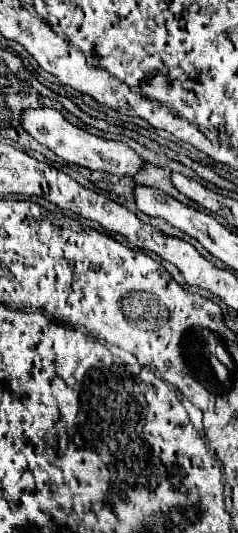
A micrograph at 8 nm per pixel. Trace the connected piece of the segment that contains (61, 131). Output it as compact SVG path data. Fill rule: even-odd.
M26 108L20 114L20 126L34 140L48 146L56 156L60 156L64 162L70 162L70 164L80 164L90 170L100 170L100 172L108 172L108 174L116 174L116 176L134 176L140 170L140 166L144 164L142 158L128 144L98 138L98 136L82 130L80 126L68 122L62 116L62 112L54 110L54 108Z

